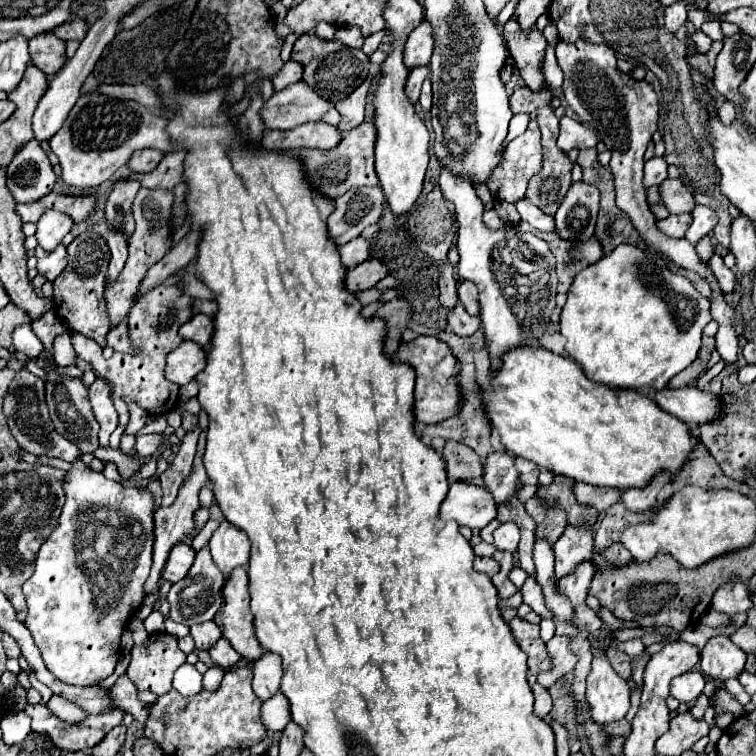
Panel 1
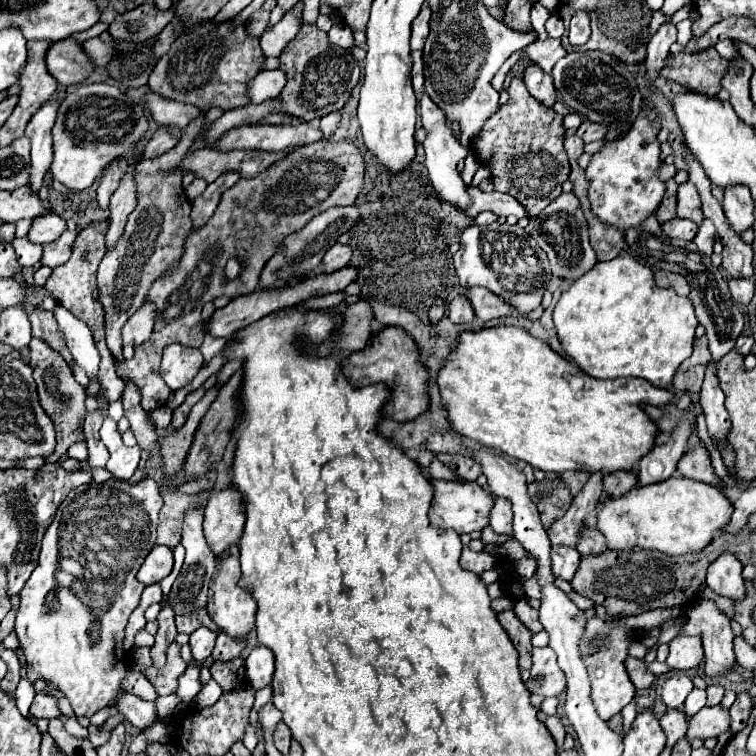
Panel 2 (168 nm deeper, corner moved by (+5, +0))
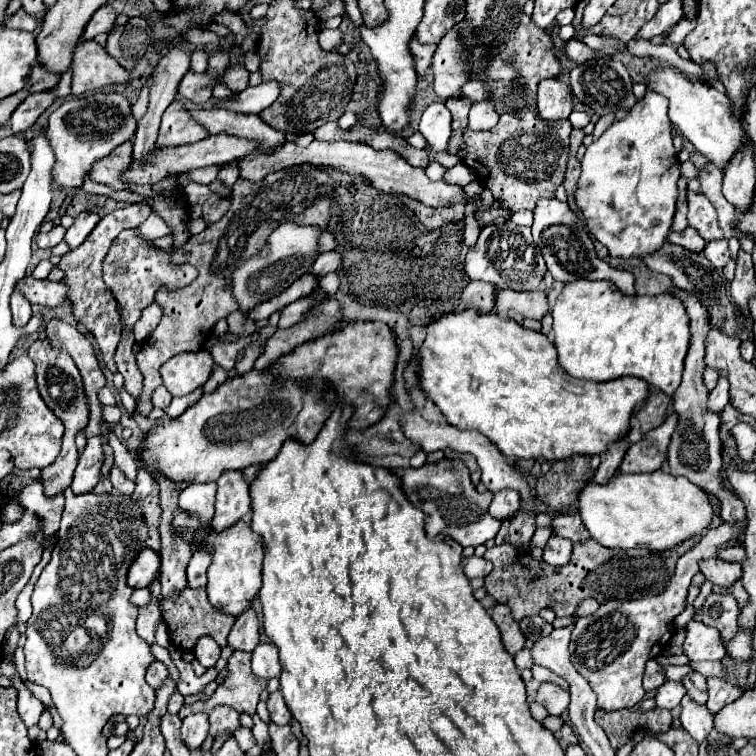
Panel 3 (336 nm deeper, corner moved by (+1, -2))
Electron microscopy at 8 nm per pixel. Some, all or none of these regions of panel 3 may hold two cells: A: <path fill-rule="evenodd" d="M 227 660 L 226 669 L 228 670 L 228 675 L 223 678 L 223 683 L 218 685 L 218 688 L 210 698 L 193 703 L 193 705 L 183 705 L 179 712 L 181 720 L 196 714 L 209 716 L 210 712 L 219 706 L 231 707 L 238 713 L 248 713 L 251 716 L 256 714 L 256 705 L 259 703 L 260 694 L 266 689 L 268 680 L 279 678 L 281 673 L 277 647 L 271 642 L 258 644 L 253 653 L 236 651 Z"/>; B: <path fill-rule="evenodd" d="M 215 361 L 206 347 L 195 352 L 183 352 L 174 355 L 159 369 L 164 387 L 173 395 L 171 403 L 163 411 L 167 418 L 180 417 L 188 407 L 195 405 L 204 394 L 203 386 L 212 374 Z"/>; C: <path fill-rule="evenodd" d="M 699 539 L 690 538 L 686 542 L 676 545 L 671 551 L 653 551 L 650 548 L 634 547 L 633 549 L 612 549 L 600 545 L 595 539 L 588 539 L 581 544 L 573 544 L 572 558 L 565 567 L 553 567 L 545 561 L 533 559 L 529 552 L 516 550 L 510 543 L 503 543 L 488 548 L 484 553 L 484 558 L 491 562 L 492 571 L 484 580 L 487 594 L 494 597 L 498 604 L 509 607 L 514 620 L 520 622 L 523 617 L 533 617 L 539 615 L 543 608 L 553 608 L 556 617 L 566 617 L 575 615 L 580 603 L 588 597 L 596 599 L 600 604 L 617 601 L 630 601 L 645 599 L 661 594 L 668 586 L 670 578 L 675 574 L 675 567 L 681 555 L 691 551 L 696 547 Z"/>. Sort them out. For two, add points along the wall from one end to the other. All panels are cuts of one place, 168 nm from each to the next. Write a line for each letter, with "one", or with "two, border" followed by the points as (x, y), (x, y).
A: two, border (251, 653), (251, 670), (257, 676), (267, 680)
B: two, border (202, 386), (200, 385), (186, 394), (173, 396)
C: one

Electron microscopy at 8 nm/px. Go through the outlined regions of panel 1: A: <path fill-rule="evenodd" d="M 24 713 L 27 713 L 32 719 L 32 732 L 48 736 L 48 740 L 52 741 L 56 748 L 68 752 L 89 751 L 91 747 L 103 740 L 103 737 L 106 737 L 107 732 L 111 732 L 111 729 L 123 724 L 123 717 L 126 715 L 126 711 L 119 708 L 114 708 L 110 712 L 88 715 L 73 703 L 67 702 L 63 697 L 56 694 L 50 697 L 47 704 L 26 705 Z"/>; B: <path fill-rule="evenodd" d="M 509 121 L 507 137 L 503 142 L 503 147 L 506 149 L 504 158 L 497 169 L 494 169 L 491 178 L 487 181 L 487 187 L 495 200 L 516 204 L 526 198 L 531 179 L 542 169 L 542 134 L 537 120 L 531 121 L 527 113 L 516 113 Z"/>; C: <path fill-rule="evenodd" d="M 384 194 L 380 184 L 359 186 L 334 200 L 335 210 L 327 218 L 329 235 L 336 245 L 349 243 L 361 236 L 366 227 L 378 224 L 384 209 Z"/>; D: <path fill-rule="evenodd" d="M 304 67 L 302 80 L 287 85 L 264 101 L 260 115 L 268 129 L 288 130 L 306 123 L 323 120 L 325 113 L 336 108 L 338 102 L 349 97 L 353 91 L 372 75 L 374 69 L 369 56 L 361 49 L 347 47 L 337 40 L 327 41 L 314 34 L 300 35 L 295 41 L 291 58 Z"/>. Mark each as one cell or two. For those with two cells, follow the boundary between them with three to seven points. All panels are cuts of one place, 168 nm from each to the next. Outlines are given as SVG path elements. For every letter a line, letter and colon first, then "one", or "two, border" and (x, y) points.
A: two, border (46, 704), (58, 716), (68, 721), (78, 721), (88, 715)
B: two, border (530, 119), (525, 130), (514, 138), (506, 148)
C: one
D: two, border (301, 80), (304, 80), (321, 96), (337, 102)

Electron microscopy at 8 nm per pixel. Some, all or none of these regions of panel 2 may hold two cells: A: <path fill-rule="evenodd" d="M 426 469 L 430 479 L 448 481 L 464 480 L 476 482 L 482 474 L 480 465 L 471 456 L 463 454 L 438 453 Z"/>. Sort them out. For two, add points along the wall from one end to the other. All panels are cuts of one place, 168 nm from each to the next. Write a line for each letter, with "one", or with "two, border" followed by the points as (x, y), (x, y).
A: two, border (435, 457), (448, 467), (459, 479)

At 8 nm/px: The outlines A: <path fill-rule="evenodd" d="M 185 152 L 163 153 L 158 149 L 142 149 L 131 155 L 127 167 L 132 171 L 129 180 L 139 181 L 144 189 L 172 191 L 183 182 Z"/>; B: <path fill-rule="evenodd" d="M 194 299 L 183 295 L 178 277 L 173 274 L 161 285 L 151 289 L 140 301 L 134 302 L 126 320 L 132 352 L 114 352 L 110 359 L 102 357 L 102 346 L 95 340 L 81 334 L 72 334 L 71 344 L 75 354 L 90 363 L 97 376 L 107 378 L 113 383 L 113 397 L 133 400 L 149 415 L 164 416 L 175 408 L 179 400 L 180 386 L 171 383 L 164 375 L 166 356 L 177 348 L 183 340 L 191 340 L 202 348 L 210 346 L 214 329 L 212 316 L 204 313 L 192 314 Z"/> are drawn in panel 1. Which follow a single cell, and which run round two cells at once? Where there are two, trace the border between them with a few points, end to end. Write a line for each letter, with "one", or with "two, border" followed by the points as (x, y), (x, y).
A: two, border (165, 153), (151, 170), (143, 173), (132, 173)
B: two, border (192, 314), (177, 330), (184, 339)

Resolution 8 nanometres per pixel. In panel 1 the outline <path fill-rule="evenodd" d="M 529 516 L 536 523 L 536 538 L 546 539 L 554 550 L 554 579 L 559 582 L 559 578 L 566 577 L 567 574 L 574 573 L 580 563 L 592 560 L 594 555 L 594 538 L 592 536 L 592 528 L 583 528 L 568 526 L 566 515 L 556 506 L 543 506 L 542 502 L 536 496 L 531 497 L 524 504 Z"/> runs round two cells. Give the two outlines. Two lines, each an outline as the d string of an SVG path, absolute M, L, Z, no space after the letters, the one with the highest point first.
M536 496L531 497L524 504L529 516L536 523L536 538L546 539L553 546L563 531L568 527L566 515L556 506L543 506L542 502Z
M568 526L552 546L554 550L554 579L574 573L580 563L592 560L594 538L592 528Z

